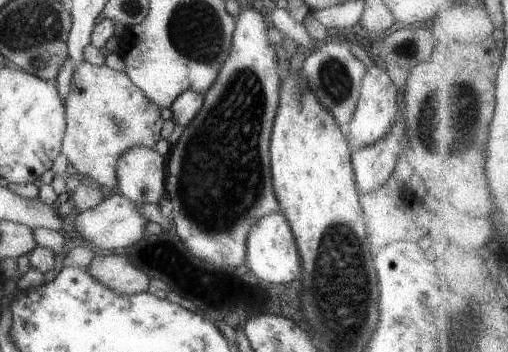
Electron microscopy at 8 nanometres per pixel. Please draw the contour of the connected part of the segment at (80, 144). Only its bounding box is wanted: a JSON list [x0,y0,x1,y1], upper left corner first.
[61,60,164,194]

